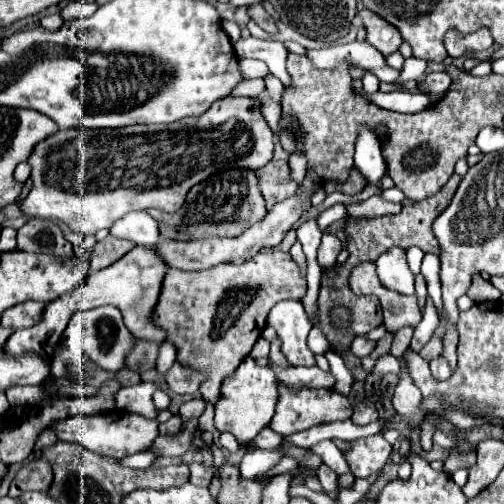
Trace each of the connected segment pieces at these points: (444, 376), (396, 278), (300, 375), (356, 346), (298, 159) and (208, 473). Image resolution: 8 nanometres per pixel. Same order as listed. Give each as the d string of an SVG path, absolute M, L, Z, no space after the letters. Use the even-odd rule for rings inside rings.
M444 356L432 360L432 362L430 362L430 370L432 370L432 376L434 376L436 380L448 380L448 378L452 376L450 362L448 362Z
M392 248L384 252L376 260L376 266L378 266L378 278L388 290L400 294L414 294L414 274L406 262L404 248Z
M270 364L270 368L276 372L276 378L288 386L310 386L310 388L322 388L322 386L334 386L336 378L334 374L328 370L320 370L318 366L312 368L296 368L290 366L286 370L274 368Z
M356 338L356 340L352 342L352 354L354 354L356 358L364 358L366 354L372 352L372 348L374 348L374 344L368 342L366 338Z
M292 154L288 160L288 166L290 166L290 178L300 184L306 176L306 160L300 154Z
M192 462L192 464L188 464L188 468L190 468L190 482L198 484L198 486L208 486L216 472L214 464L206 466L204 462Z

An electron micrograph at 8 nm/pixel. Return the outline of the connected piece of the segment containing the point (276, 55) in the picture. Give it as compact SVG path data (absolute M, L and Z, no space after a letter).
M246 38L246 40L238 40L234 44L234 50L238 56L246 56L246 58L258 58L262 62L266 62L268 70L282 80L284 86L290 85L290 76L286 72L286 56L288 50L282 42L276 40L256 40L256 38Z

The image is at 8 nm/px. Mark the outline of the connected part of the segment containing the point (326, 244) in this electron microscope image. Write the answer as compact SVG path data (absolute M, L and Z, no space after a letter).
M324 232L322 244L320 244L320 248L318 248L318 264L320 264L322 268L332 266L332 264L336 262L336 258L338 258L340 250L342 250L342 242L340 242L334 234Z

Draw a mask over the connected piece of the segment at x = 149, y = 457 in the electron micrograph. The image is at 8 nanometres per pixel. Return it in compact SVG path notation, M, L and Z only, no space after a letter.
M138 452L134 456L126 456L124 460L118 460L118 462L122 466L128 466L128 468L148 468L154 460L156 460L156 454L152 454L152 452Z

